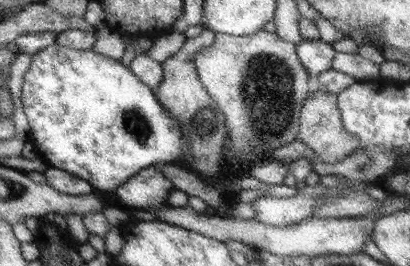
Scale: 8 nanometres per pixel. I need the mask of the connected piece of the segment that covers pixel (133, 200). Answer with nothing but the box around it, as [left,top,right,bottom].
[116,167,173,208]

